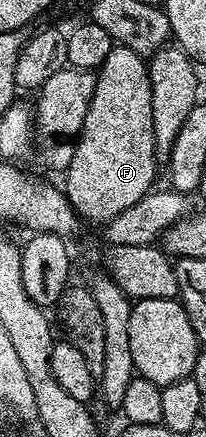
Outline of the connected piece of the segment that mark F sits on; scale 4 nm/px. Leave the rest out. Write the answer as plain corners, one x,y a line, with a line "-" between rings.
116,44
106,54
96,75
94,98
90,98
90,110
86,110
86,122
79,136
75,137
72,148
72,160
69,162
66,175
68,181
62,184
63,192
81,221
93,220
97,226
103,226
118,214
125,212
138,198
153,191
154,174
158,157
154,142
154,106
150,106
150,74
145,57
126,50
126,46

